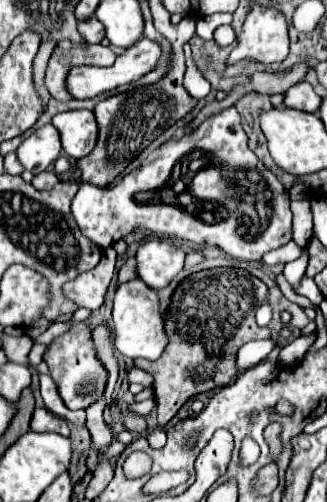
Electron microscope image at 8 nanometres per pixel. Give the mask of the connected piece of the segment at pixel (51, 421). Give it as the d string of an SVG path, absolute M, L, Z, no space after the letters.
M36 407L34 411L34 417L32 417L32 423L30 423L30 429L32 431L54 431L54 433L60 433L64 437L70 435L70 429L68 429L68 423L56 415L52 415L48 409L44 407Z

